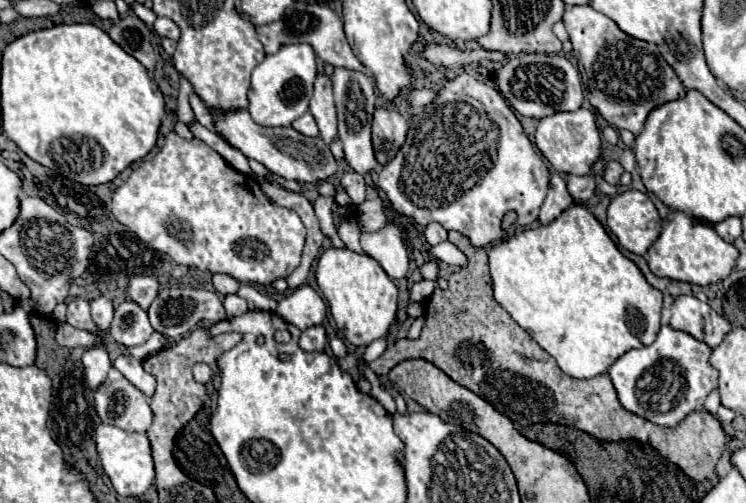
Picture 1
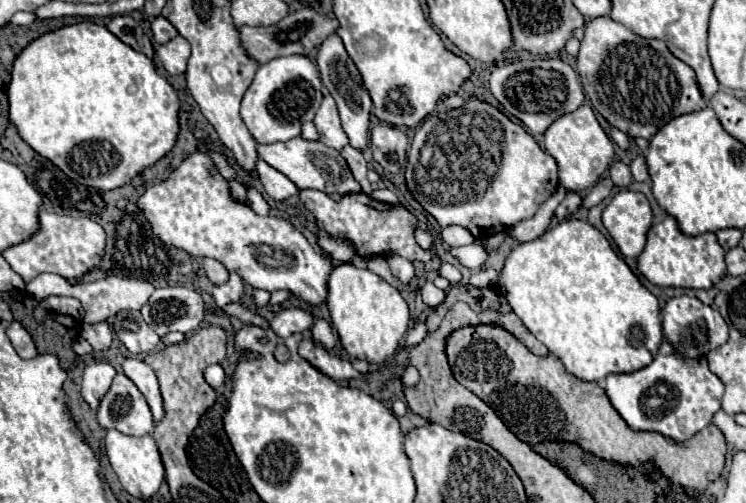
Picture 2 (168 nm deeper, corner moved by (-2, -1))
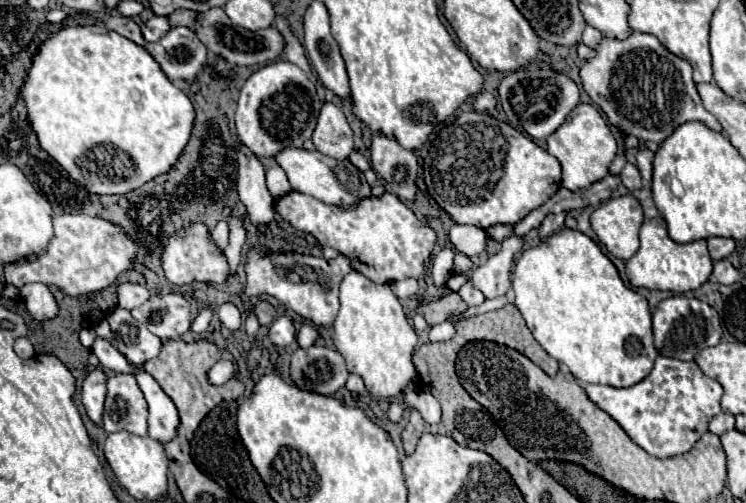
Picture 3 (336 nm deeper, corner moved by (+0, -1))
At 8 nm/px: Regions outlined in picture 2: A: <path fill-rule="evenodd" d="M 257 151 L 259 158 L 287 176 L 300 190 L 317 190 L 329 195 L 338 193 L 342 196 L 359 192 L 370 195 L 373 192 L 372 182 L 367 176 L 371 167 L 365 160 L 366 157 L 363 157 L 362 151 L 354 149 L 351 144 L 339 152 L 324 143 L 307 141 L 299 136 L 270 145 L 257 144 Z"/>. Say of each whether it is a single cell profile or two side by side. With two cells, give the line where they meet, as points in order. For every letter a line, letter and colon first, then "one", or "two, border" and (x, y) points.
A: two, border (340, 152), (351, 172), (362, 191)

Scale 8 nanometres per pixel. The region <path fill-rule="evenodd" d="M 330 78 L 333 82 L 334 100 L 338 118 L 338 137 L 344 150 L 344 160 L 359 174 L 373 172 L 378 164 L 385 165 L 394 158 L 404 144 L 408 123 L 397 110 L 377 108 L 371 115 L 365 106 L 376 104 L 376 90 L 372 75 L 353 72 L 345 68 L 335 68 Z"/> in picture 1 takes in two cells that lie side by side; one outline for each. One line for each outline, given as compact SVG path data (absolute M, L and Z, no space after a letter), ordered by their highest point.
M335 68L330 78L333 82L334 100L338 118L338 137L344 150L344 160L359 174L369 174L378 165L372 148L372 115L365 106L376 104L376 90L372 75L353 72L345 68Z
M377 108L372 114L372 148L378 164L385 165L402 148L408 123L397 110Z

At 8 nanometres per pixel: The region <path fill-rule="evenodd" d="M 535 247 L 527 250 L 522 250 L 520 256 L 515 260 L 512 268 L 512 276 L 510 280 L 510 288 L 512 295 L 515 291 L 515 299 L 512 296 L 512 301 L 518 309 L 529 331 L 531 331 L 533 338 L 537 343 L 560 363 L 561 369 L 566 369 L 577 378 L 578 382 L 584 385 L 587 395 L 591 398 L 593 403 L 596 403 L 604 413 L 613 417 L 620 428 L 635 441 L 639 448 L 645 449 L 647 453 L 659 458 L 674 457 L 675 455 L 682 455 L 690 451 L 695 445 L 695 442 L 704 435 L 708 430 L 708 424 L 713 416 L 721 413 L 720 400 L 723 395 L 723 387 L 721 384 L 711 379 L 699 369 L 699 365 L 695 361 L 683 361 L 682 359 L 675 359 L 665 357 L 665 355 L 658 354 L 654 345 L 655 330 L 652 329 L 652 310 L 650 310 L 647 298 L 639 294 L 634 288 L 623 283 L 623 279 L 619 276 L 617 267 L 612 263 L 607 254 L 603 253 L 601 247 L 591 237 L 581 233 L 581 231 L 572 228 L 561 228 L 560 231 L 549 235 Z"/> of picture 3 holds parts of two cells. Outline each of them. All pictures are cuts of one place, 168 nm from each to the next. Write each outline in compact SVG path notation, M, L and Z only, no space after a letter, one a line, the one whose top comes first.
M561 228L535 247L522 250L512 268L510 288L518 309L537 343L577 378L582 385L629 387L653 370L658 357L654 345L652 310L647 298L623 283L617 267L591 237L572 228Z
M658 354L653 370L629 387L602 384L584 385L587 395L604 413L613 417L639 448L659 458L674 457L690 451L708 430L713 416L721 413L721 384L699 369L695 361L683 361Z

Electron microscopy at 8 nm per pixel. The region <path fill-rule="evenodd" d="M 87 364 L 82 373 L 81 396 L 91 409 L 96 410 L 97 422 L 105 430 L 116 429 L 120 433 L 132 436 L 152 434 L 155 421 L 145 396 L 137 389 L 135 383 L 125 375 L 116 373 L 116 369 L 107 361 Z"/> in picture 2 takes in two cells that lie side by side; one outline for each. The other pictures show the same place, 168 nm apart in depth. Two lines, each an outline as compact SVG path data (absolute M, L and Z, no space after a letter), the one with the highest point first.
M107 361L93 363L93 367L87 364L82 373L81 396L85 399L91 409L97 410L100 407L102 397L110 389L116 369Z
M121 371L116 373L109 391L102 397L96 415L103 429L116 429L125 435L152 434L156 424L145 396Z

